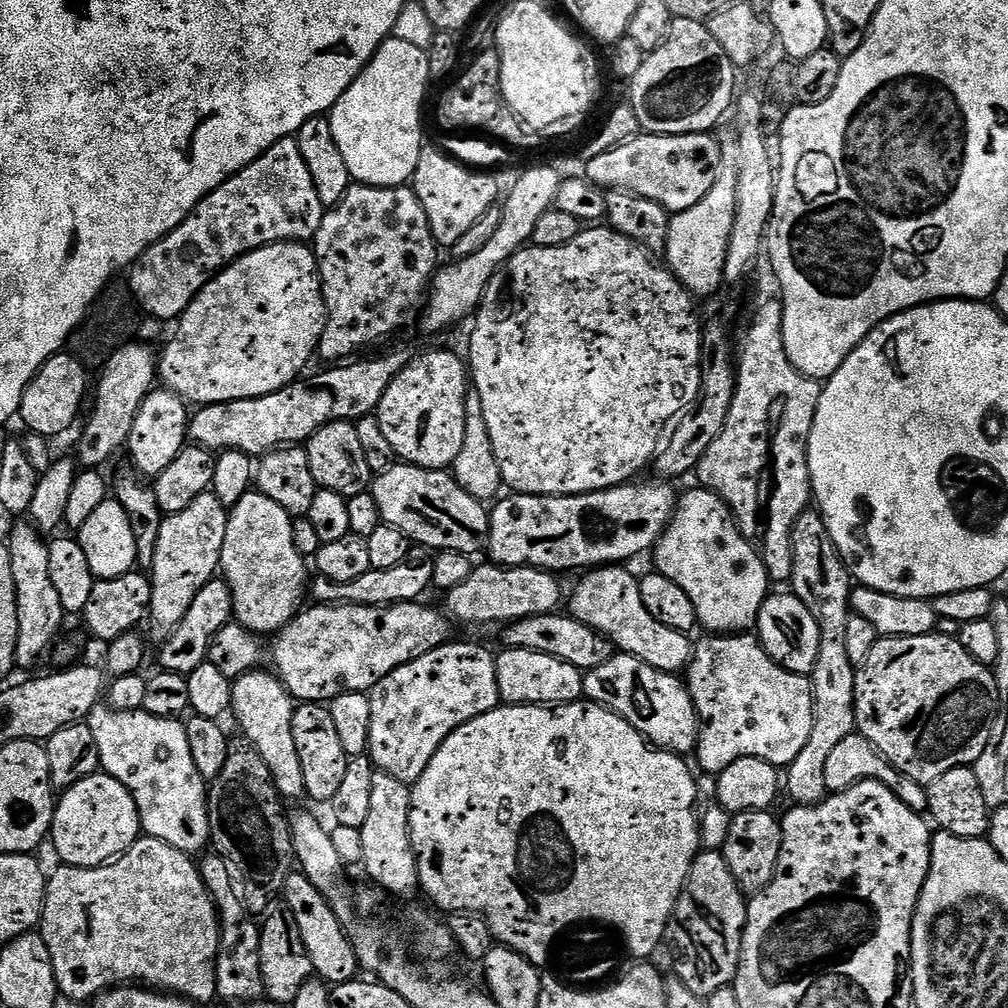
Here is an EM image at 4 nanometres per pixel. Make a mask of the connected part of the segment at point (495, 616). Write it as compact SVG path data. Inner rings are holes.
M484 562L481 568L480 565L473 567L470 578L466 578L462 586L454 586L446 594L446 612L457 625L460 623L507 626L522 618L557 611L561 607L562 596L560 600L560 584L556 580L559 579L543 568L506 568Z

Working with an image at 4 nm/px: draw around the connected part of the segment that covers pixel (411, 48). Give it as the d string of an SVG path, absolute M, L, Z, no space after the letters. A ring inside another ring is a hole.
M389 38L380 43L372 61L360 71L358 78L354 78L342 98L338 98L330 113L334 142L338 142L338 151L355 183L369 184L375 188L398 188L411 181L420 152L426 147L424 128L420 125L420 111L424 108L424 95L428 92L431 80L427 51L411 42Z

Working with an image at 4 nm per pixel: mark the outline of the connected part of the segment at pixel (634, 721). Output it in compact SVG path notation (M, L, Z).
M613 654L606 662L602 662L602 666L594 666L594 670L584 673L584 696L593 704L601 704L611 712L618 713L626 722L630 722L630 726L640 731L649 745L665 752L695 753L700 737L700 717L696 714L696 707L688 694L687 685L679 675L658 670L642 662L637 656Z

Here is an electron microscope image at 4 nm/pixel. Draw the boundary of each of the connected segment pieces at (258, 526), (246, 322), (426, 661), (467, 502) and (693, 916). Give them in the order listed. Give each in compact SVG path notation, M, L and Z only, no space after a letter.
M255 490L246 493L228 513L226 538L220 555L219 571L223 579L227 580L228 589L232 591L232 614L235 623L241 624L253 634L279 632L296 617L296 613L301 611L305 603L303 600L304 596L306 600L306 584L303 584L303 580L307 581L309 576L307 570L304 569L305 557L300 556L294 546L293 523L294 517L286 510L282 510L282 506L274 502L274 498L266 498Z
M307 243L268 244L264 248L247 252L245 256L240 256L237 260L233 260L217 276L213 276L212 281L196 295L194 302L190 302L188 309L180 315L179 321L175 325L175 328L177 328L176 333L172 336L172 341L165 346L164 353L162 350L158 356L159 383L167 391L173 392L176 396L181 396L184 401L192 406L225 404L226 402L249 400L250 398L258 398L271 392L277 392L279 388L284 388L287 384L291 384L293 380L297 379L303 373L300 371L307 366L308 359L317 355L324 322L327 318L328 310L324 307L324 295L320 289L320 271L316 265L316 254Z
M449 642L386 674L367 693L370 738L367 756L379 771L409 786L422 778L430 758L458 726L501 707L496 656L480 644Z
M397 462L391 464L385 472L379 473L370 485L374 502L378 502L380 519L385 524L394 526L406 534L413 545L425 550L458 550L470 557L477 555L476 551L485 547L488 538L489 509L485 501L474 498L458 486L456 477L451 471L439 468L420 468L416 464Z
M701 850L697 852L690 866L686 890L681 892L678 902L668 922L667 939L672 939L672 952L676 955L675 975L680 977L687 988L694 990L696 996L707 997L714 990L729 987L736 979L740 965L740 943L744 937L744 923L748 920L748 906L745 893L741 892L723 851Z

